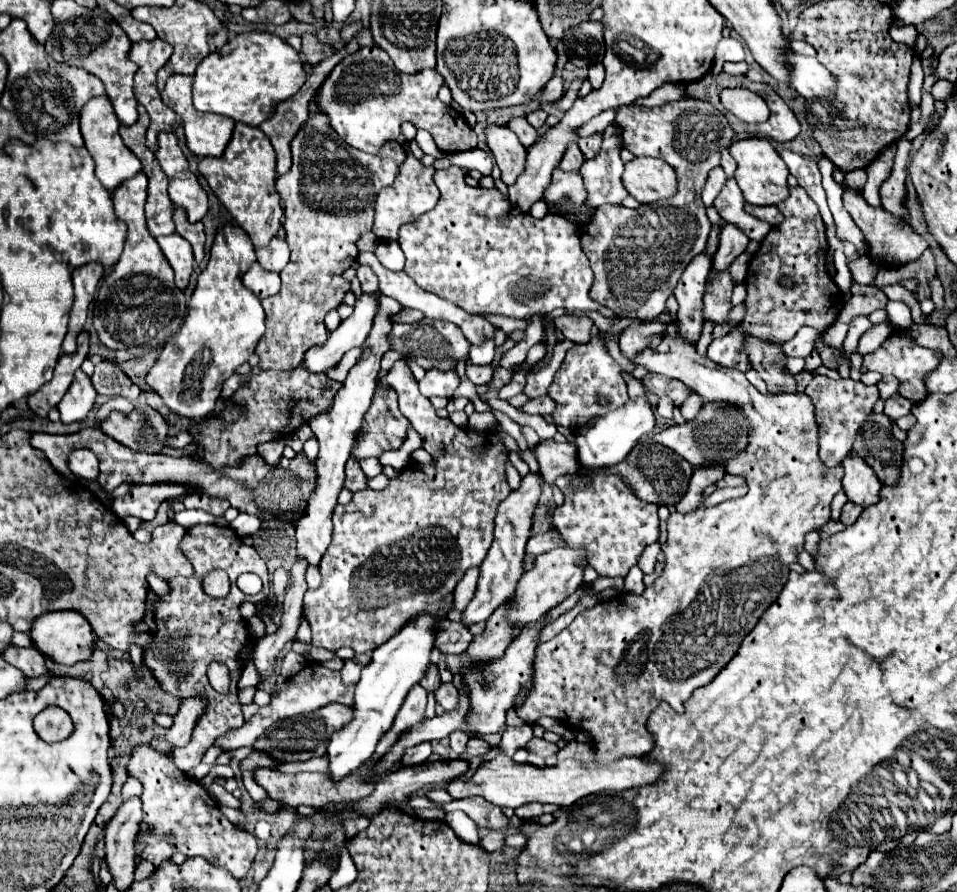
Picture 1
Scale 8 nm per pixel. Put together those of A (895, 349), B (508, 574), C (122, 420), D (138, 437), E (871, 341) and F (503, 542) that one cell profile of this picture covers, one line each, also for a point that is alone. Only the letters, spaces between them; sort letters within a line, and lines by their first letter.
A
B F
C D
E

